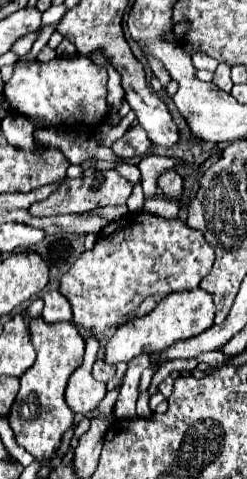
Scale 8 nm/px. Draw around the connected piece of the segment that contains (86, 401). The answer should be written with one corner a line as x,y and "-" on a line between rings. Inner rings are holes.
88,335
84,363
68,379
66,403
70,405
70,409
74,409
74,413
80,413
80,415
88,415
90,411
94,411
106,395
106,383
94,381
94,377
90,375
92,363
96,361
98,347
100,347
98,339
94,335

